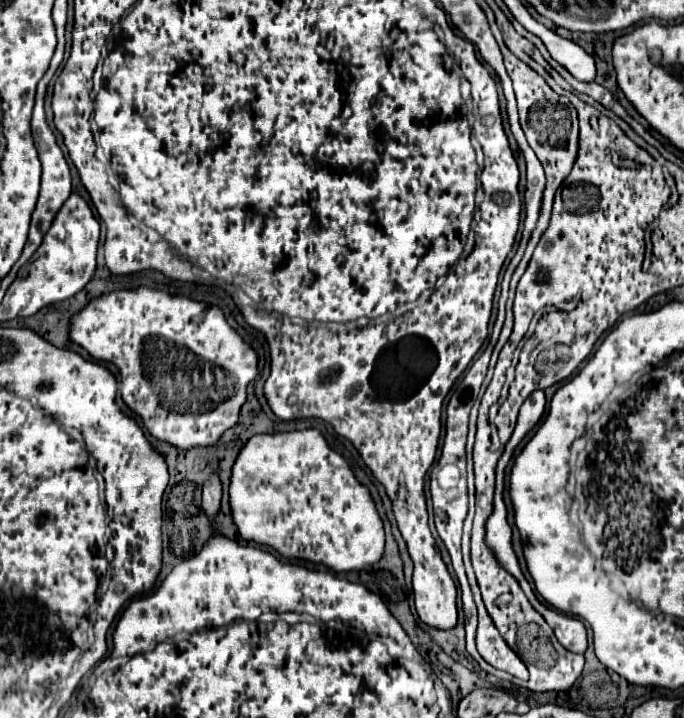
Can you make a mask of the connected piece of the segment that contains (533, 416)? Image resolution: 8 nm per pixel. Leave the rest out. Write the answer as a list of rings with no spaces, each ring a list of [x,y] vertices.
[[[541,390],[533,392],[521,406],[521,412],[519,412],[519,418],[517,418],[517,426],[515,426],[515,432],[511,436],[511,440],[507,442],[505,446],[505,452],[497,464],[497,474],[505,474],[505,468],[509,464],[509,460],[513,458],[517,446],[521,444],[521,440],[527,436],[529,430],[533,430],[533,426],[541,420],[543,412],[545,412],[545,394]]]

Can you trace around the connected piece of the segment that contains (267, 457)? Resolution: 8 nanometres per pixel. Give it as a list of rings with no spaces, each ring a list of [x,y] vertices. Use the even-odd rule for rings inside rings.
[[[317,428],[253,436],[235,460],[229,500],[239,534],[245,540],[275,548],[285,558],[309,560],[325,564],[335,572],[347,572],[375,564],[383,556],[383,522],[375,510],[369,490],[355,480],[343,456],[329,448]]]

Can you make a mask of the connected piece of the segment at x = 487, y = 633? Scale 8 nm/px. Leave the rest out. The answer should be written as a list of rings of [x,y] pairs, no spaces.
[[[475,592],[475,604],[479,610],[479,626],[477,626],[477,650],[479,650],[479,654],[491,666],[505,670],[505,672],[509,672],[521,680],[527,680],[529,672],[527,672],[525,664],[519,660],[519,656],[515,656],[515,652],[511,652],[511,648],[507,648],[507,642],[501,638],[491,616],[487,614],[479,592]]]

